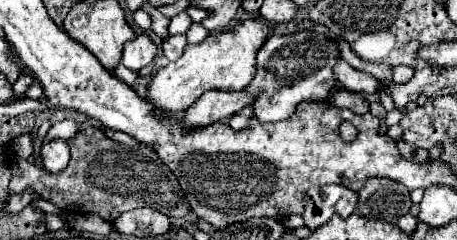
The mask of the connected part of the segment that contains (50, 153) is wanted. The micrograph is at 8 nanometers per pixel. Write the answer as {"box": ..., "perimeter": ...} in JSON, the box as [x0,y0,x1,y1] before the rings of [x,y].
{"box":[42,139,70,173],"perimeter":[[[52,139],[42,143],[42,161],[44,169],[50,173],[60,173],[70,161],[70,147],[64,139]]]}

